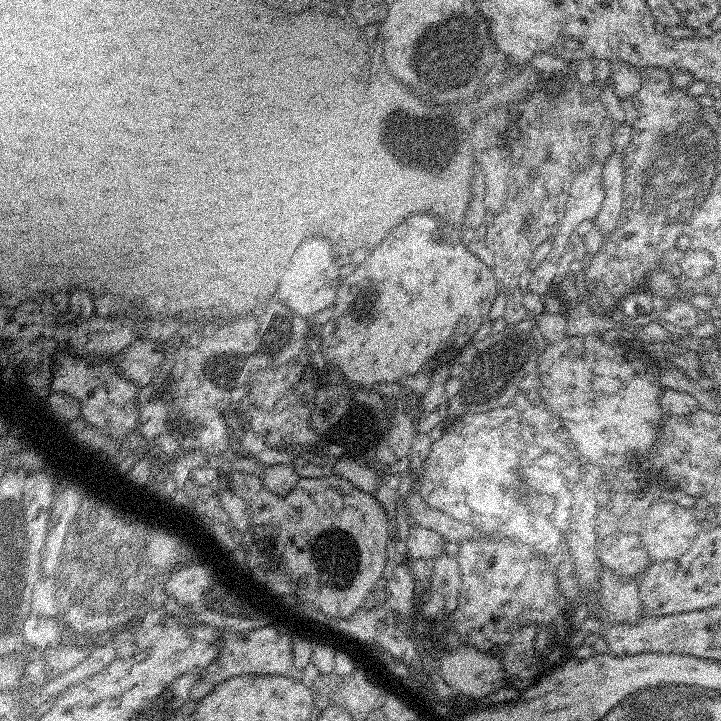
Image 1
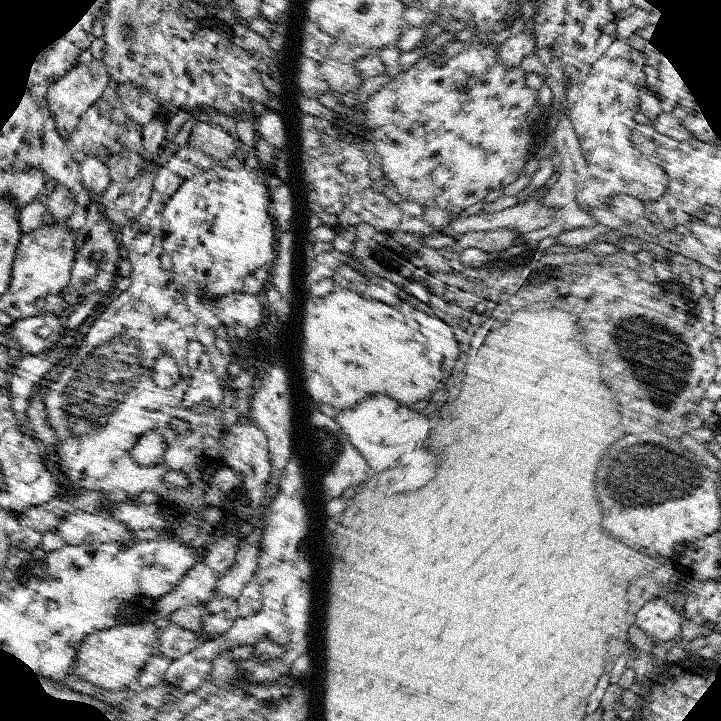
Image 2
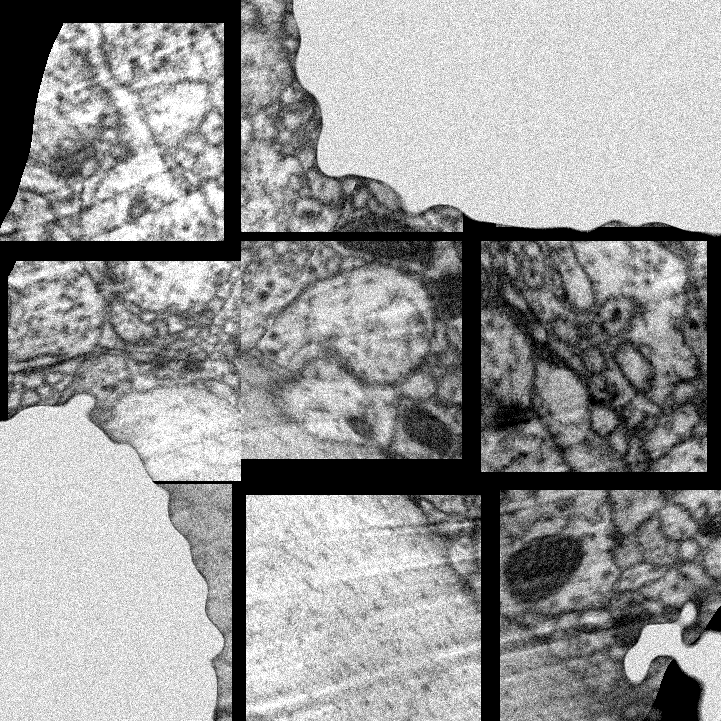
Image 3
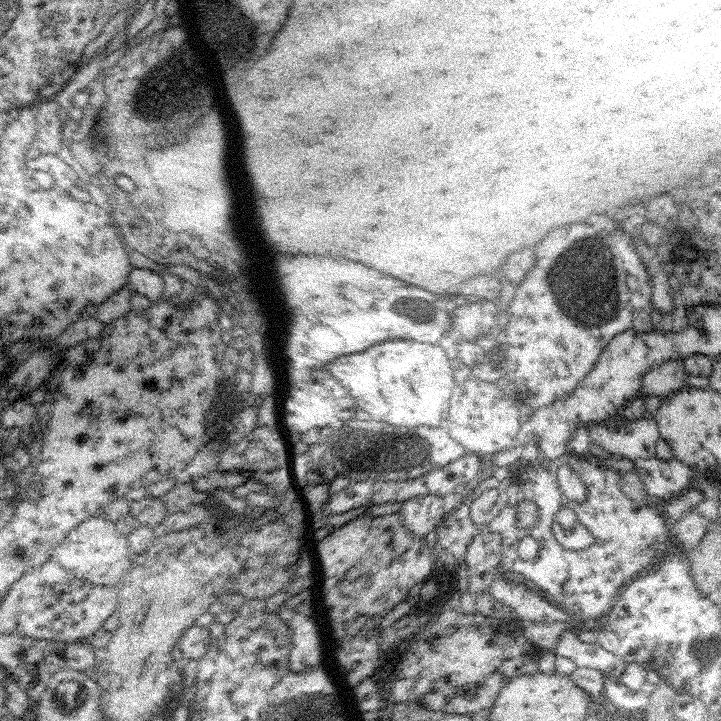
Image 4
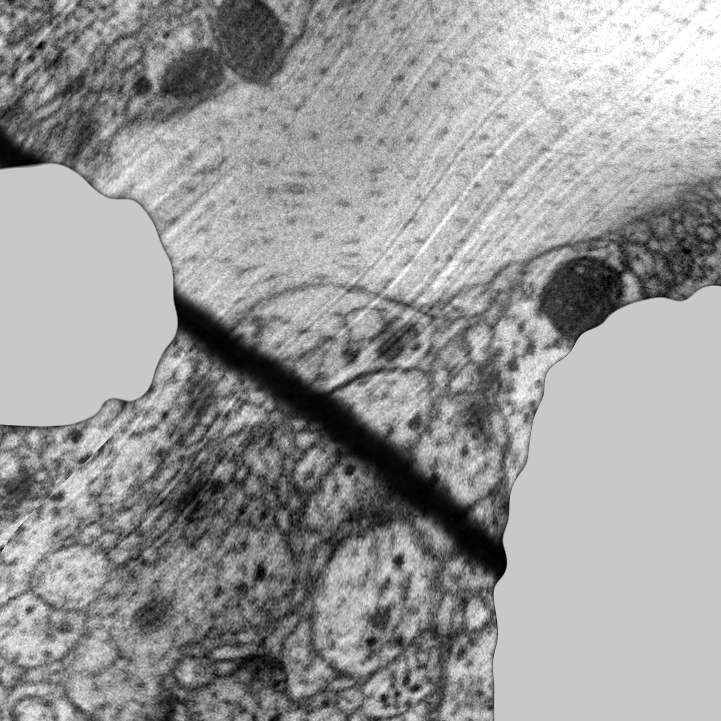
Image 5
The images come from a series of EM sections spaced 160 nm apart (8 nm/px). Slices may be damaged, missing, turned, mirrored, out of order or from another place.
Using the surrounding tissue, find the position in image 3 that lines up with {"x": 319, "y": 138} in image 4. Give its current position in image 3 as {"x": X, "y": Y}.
{"x": 265, "y": 537}

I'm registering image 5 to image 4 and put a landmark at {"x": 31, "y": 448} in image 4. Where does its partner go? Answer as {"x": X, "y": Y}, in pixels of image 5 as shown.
{"x": 49, "y": 443}

